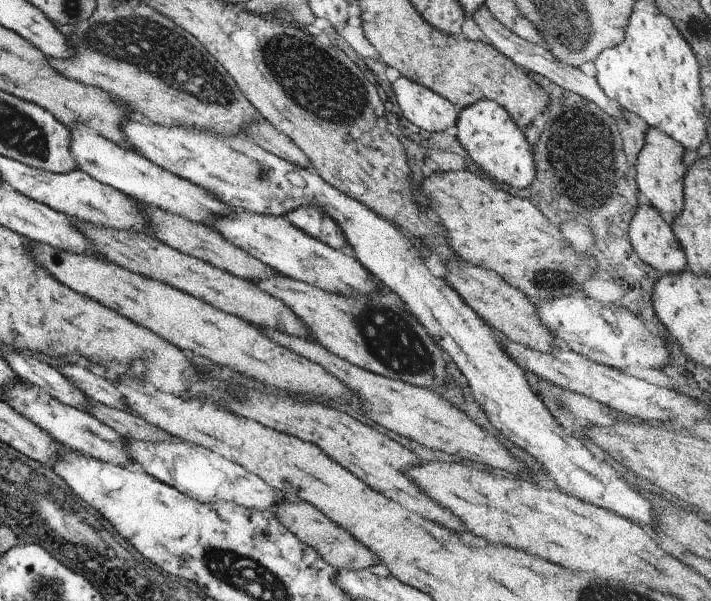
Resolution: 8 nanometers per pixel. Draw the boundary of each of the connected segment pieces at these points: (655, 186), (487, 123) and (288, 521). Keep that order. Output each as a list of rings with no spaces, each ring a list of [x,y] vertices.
[[[649,126],[645,132],[644,143],[637,153],[635,166],[635,184],[638,192],[641,192],[645,199],[649,200],[661,218],[670,224],[673,218],[681,212],[683,200],[683,180],[687,167],[683,165],[683,146],[679,142],[663,134],[661,130]]]
[[[481,98],[458,110],[455,128],[457,140],[469,158],[497,184],[527,188],[535,178],[534,152],[525,139],[524,130],[515,126],[509,114],[493,100]]]
[[[287,497],[281,500],[279,504],[273,504],[270,508],[273,516],[285,526],[285,528],[296,536],[297,540],[305,543],[308,547],[313,548],[317,554],[329,566],[339,570],[356,570],[368,569],[370,566],[382,564],[379,556],[365,548],[358,540],[355,540],[346,530],[341,526],[337,526],[335,522],[331,522],[329,518],[321,514],[317,508],[311,506],[309,503],[301,499],[294,499]]]

